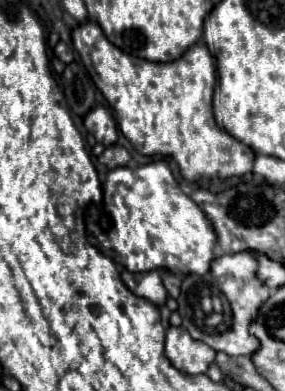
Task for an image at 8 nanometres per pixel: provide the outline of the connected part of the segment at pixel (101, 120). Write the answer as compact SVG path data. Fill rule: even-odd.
M104 106L94 108L94 112L90 112L90 116L84 116L84 126L90 134L94 134L94 138L100 144L112 146L116 142L116 122L108 108L104 108Z

